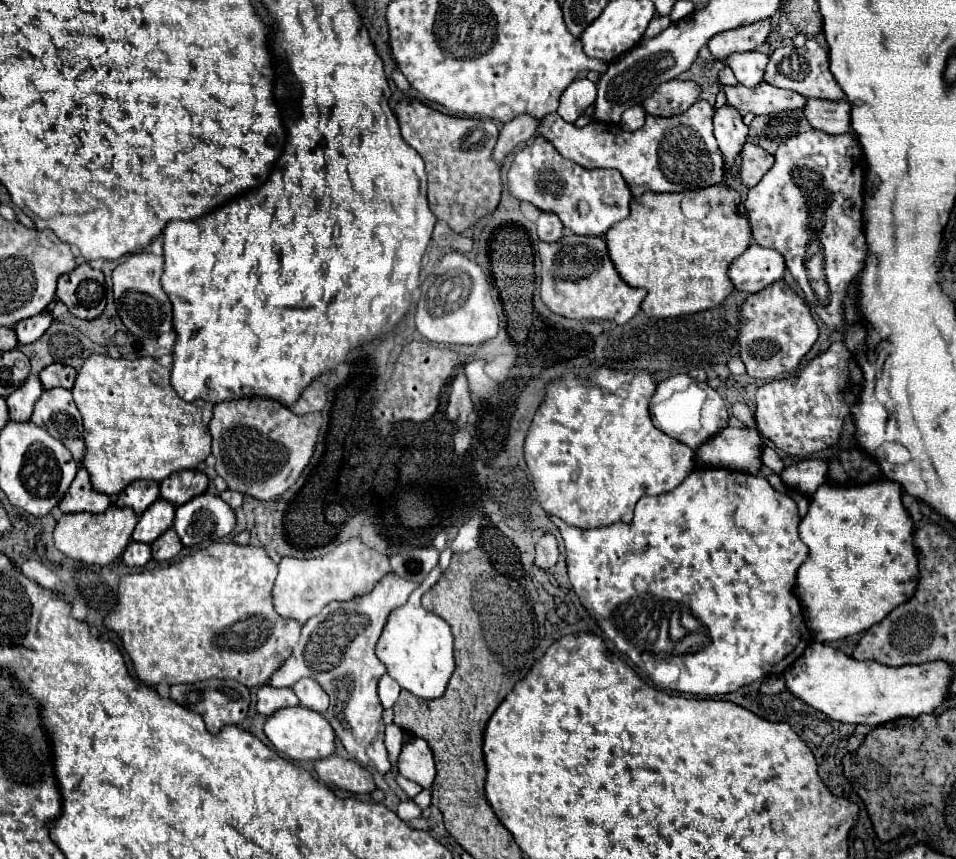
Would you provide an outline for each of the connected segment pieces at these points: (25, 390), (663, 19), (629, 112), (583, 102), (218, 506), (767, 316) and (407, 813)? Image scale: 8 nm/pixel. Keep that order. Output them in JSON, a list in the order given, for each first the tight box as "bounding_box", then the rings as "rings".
[{"bounding_box":[7,376,43,422],"rings":[[[29,376],[13,394],[7,396],[9,414],[15,422],[25,422],[33,414],[33,404],[43,394],[43,384],[37,376]]]},{"bounding_box":[644,15,672,38],"rings":[[[656,15],[649,23],[649,27],[645,31],[644,36],[652,38],[656,34],[659,34],[661,31],[668,28],[671,23],[672,22],[669,17]]]},{"bounding_box":[621,106,645,130],"rings":[[[631,106],[621,116],[623,130],[639,130],[645,124],[645,110],[643,106]]]},{"bounding_box":[557,78,597,122],"rings":[[[579,78],[571,82],[571,86],[563,92],[557,114],[565,122],[575,122],[595,102],[595,98],[597,98],[597,84],[587,78]]]},{"bounding_box":[173,492,235,546],"rings":[[[203,492],[199,496],[191,498],[187,504],[177,506],[173,528],[177,530],[183,546],[207,546],[207,544],[219,540],[221,536],[231,534],[231,530],[235,528],[235,512],[219,496]]]},{"bounding_box":[737,278,819,380],"rings":[[[783,278],[755,294],[749,294],[737,314],[737,332],[739,356],[745,362],[747,374],[759,380],[773,380],[783,372],[795,370],[819,336],[809,306],[785,284]]]},{"bounding_box":[397,798,421,822],"rings":[[[407,798],[407,800],[403,800],[403,802],[399,804],[397,816],[399,816],[401,820],[409,822],[409,820],[413,820],[413,818],[419,818],[419,816],[421,816],[421,808],[419,808],[411,798]]]}]

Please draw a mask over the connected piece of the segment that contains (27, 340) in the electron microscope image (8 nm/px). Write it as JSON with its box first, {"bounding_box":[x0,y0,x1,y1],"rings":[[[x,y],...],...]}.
{"bounding_box":[15,310,53,344],"rings":[[[43,310],[41,314],[37,314],[33,318],[25,318],[23,322],[19,322],[15,326],[19,344],[31,344],[31,342],[35,342],[39,336],[43,336],[43,332],[51,326],[51,322],[53,322],[53,316],[51,316],[49,310]]]}

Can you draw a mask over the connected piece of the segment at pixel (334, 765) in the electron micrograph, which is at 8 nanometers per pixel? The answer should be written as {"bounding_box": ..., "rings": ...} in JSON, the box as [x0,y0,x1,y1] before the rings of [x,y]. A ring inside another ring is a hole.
{"bounding_box":[313,754,375,794],"rings":[[[337,754],[315,760],[313,768],[315,768],[319,780],[327,786],[337,786],[337,788],[353,792],[353,794],[369,794],[375,790],[371,772],[367,772],[357,762],[341,758]]]}

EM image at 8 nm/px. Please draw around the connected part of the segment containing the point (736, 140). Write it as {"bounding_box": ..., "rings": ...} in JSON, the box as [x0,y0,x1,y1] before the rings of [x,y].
{"bounding_box":[713,106,747,172],"rings":[[[723,106],[715,110],[713,124],[715,124],[715,138],[723,154],[723,168],[727,172],[737,164],[737,158],[747,138],[747,126],[743,124],[739,112],[731,110],[731,106]]]}

